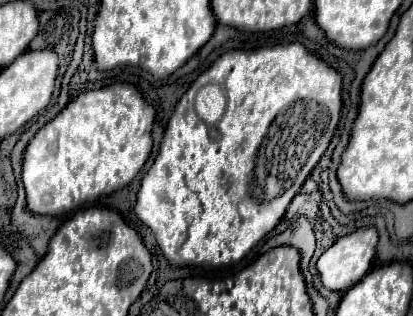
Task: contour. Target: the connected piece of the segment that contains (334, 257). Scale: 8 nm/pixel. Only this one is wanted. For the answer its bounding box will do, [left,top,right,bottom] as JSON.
[317,227,379,291]

